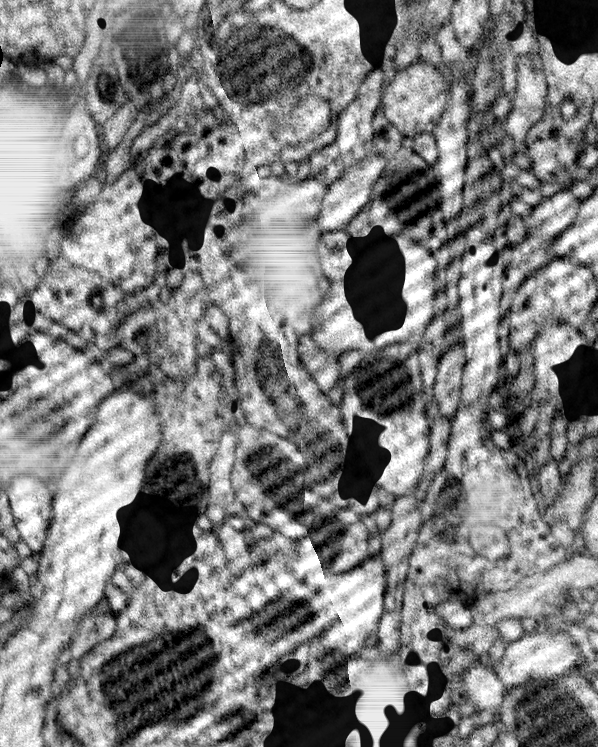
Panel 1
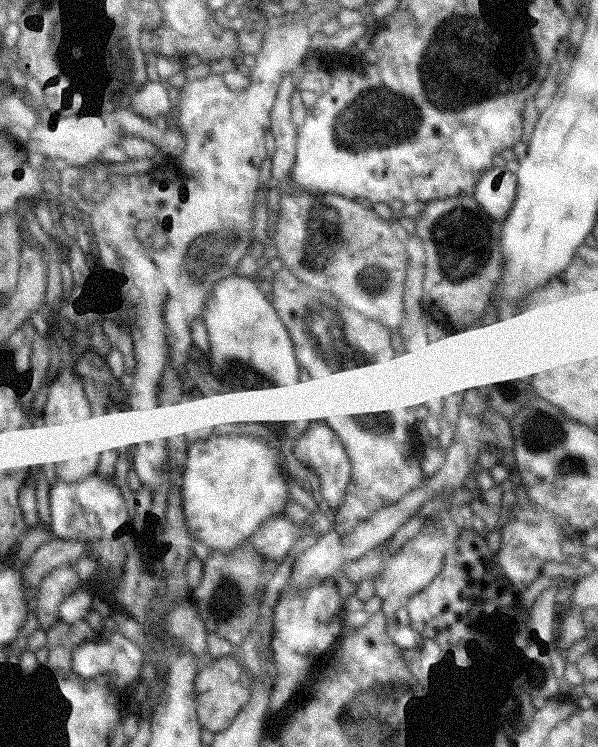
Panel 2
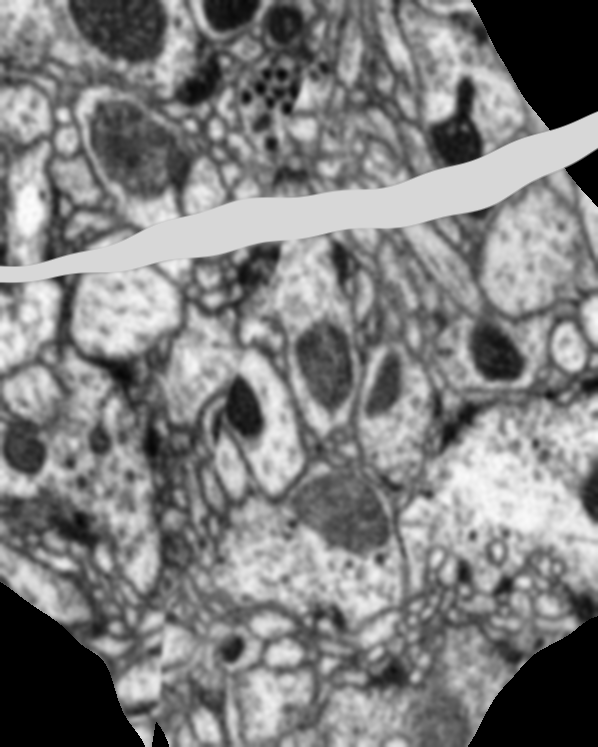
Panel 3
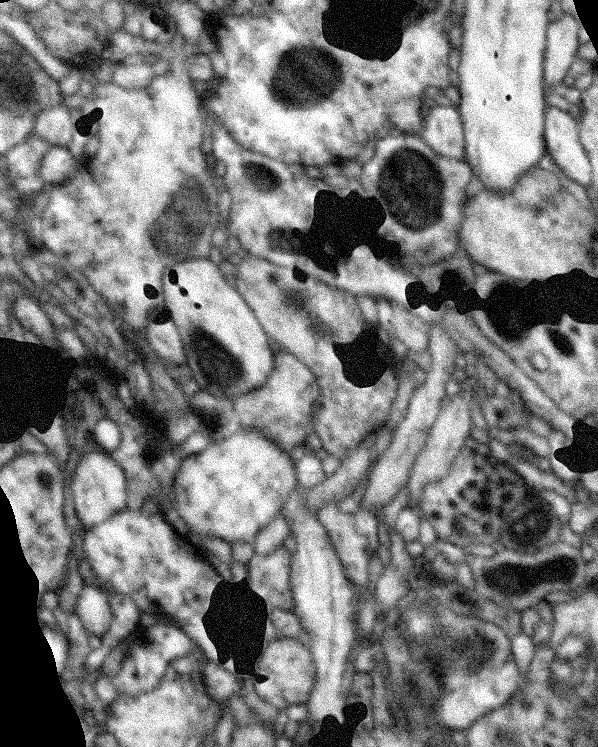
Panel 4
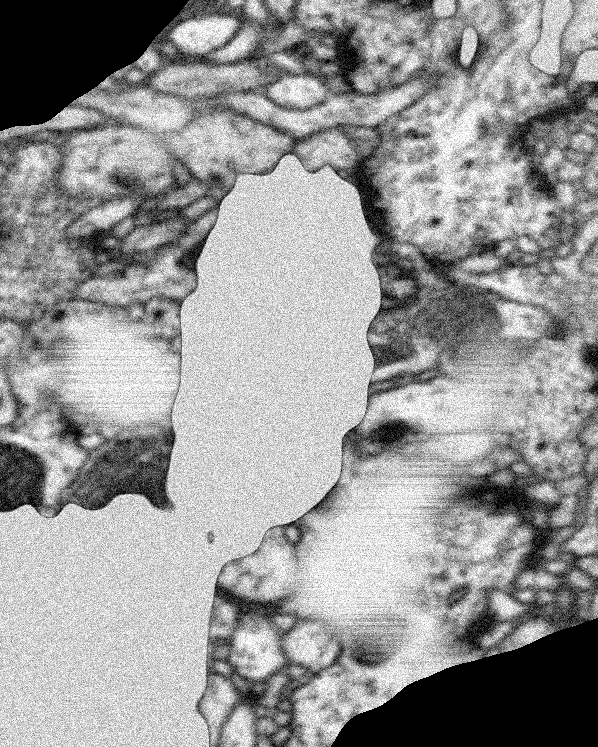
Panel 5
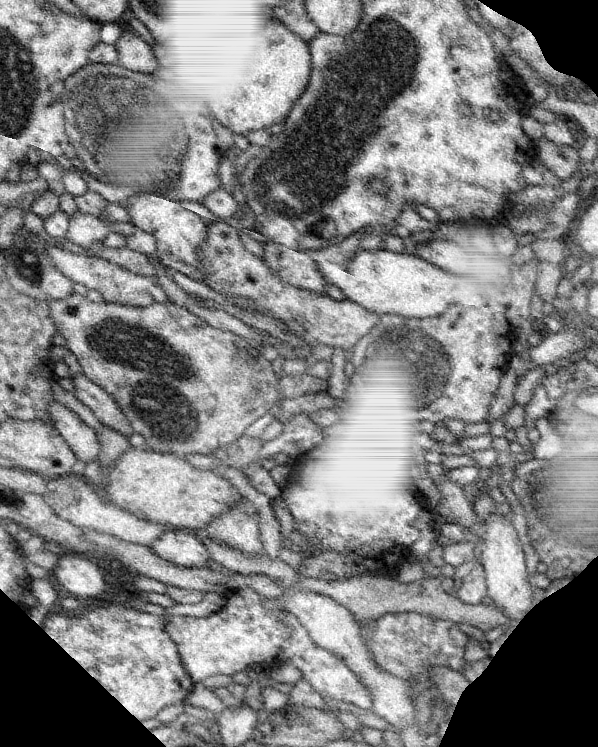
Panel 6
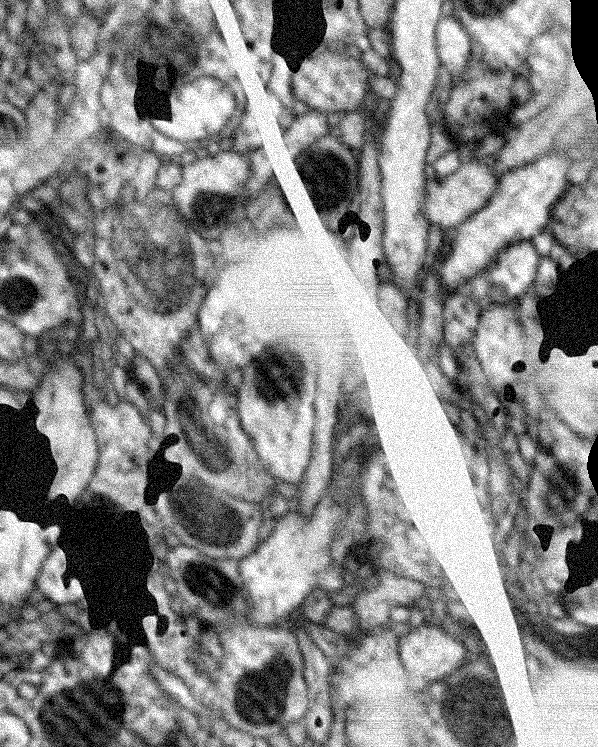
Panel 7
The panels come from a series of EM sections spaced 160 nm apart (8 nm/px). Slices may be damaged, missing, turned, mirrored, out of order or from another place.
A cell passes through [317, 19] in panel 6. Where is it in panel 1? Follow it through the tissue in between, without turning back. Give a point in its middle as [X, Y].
[559, 352]

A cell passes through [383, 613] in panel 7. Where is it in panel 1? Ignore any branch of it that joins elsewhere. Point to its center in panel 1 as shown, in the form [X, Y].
[531, 597]

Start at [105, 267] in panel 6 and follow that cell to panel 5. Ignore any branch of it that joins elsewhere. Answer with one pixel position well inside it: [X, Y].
[167, 317]

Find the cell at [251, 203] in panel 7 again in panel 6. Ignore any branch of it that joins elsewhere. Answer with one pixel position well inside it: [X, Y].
[132, 53]

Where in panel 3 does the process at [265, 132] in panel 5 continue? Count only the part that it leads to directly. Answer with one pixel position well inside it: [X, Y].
[537, 255]

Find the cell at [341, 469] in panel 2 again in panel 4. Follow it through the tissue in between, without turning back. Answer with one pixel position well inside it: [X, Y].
[284, 407]

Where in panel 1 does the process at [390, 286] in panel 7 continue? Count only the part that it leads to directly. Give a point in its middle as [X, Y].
[446, 385]

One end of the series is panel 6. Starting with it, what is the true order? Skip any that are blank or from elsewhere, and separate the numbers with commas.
6, 5, 3, 4, 2, 1, 7

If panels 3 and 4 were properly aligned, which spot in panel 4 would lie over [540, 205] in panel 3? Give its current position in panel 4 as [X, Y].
[549, 248]

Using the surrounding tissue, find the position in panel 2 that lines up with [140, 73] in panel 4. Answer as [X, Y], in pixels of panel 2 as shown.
[230, 85]

